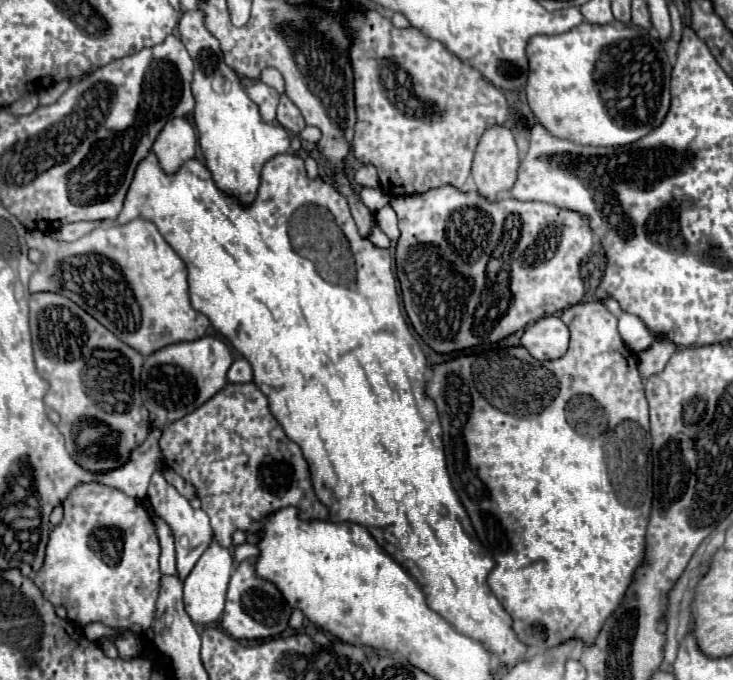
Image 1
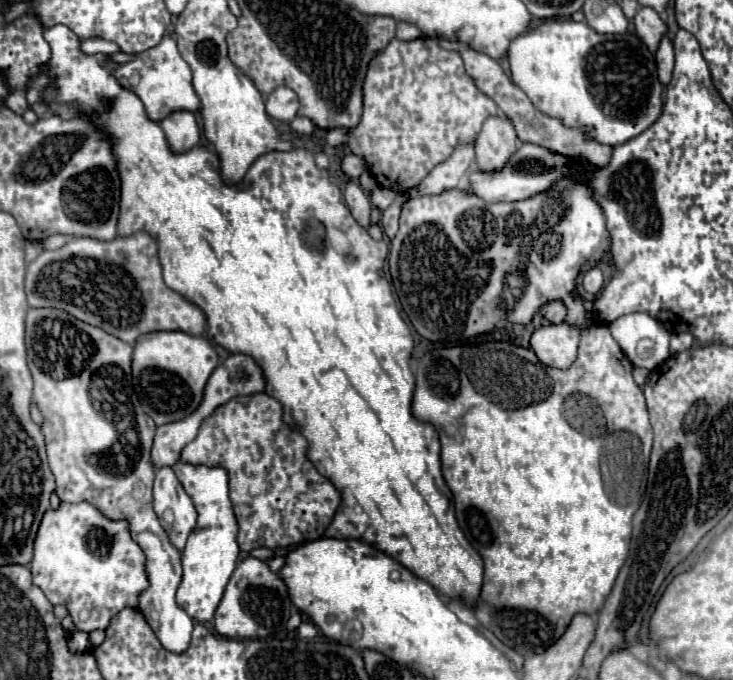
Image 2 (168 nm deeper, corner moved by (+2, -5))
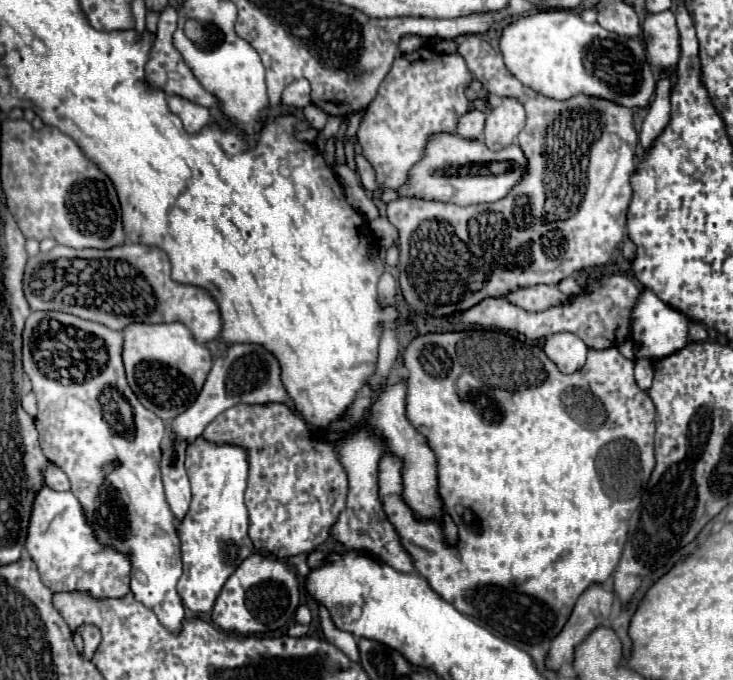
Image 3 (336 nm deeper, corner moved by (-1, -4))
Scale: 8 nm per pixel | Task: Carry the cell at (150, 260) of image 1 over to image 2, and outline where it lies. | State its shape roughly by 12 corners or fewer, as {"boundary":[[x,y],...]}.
{"boundary":[[142,231],[72,237],[26,269],[30,307],[62,309],[130,345],[202,335]]}

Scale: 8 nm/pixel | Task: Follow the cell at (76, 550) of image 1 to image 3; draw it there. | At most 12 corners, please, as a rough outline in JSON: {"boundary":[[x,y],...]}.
{"boundary":[[43,486],[27,550],[51,592],[131,590],[129,556],[97,540],[71,492]]}

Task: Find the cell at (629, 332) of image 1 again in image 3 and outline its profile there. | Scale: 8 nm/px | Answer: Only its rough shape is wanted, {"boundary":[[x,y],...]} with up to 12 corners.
{"boundary":[[643,290],[631,316],[635,356],[655,362],[687,344],[679,310]]}

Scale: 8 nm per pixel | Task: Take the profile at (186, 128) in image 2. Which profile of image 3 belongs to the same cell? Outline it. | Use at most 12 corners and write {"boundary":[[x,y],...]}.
{"boundary":[[169,96],[189,134],[209,122],[209,110],[179,96]]}

